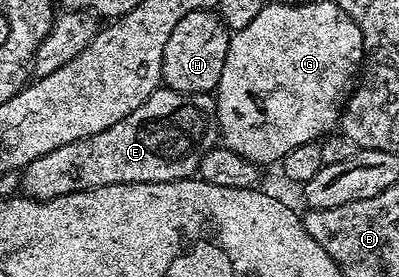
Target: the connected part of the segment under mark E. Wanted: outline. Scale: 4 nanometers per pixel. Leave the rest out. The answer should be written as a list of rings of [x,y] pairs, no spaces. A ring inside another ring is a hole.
[[[159,88],[136,108],[129,116],[124,116],[120,124],[112,124],[104,132],[96,132],[96,136],[88,136],[84,140],[76,140],[72,144],[64,144],[64,148],[56,148],[56,152],[48,152],[21,171],[21,193],[27,198],[37,198],[46,202],[49,198],[64,196],[74,190],[95,190],[101,186],[112,184],[140,184],[141,182],[175,182],[181,178],[193,178],[198,173],[200,164],[209,150],[219,145],[218,132],[218,100],[213,93],[185,94],[169,88]]]

